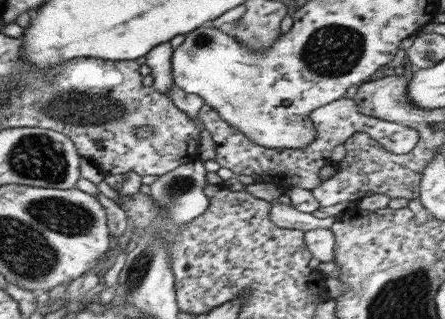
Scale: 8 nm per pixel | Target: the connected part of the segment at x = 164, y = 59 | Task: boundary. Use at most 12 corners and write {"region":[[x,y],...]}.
{"region":[[160,43],[141,60],[150,86],[164,96],[173,85],[171,51]]}

